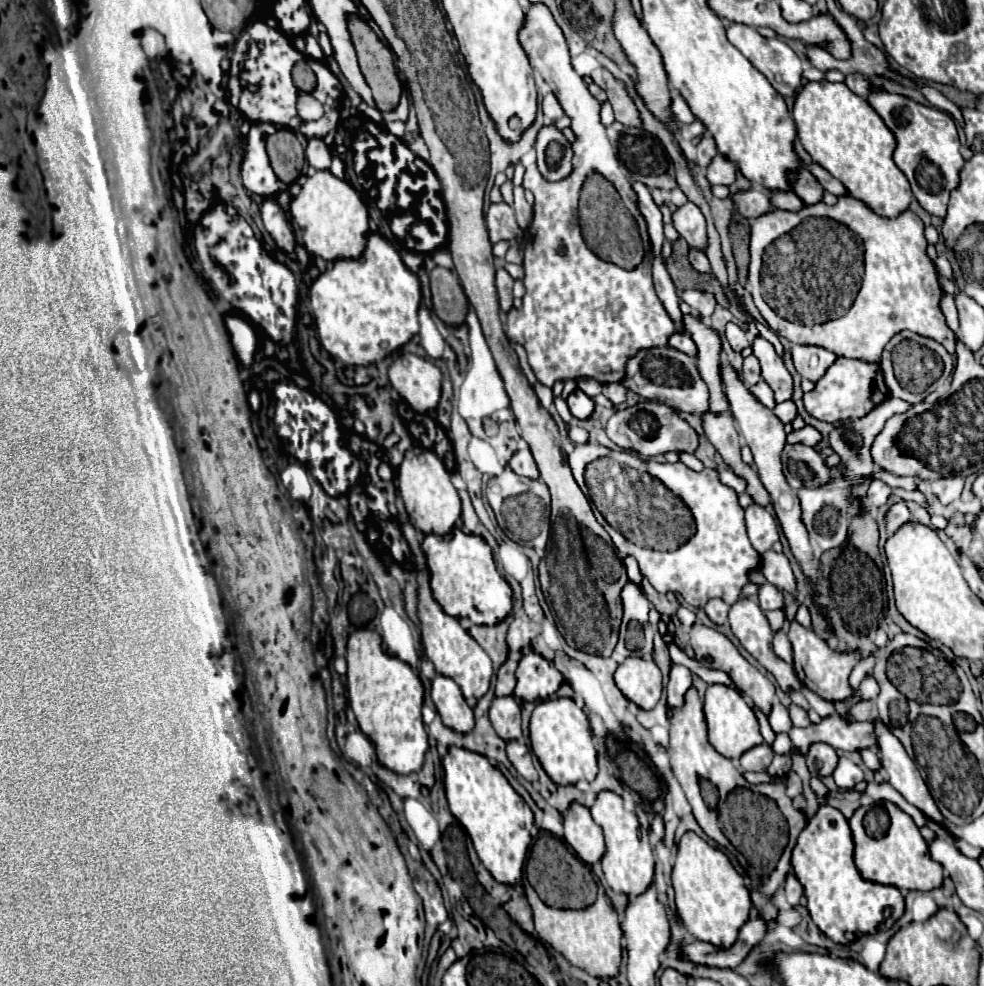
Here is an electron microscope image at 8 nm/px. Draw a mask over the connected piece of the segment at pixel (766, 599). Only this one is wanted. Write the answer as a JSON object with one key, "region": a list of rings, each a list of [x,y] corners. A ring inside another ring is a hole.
{"region":[[[760,569],[752,571],[750,583],[758,585],[758,605],[760,605],[762,611],[782,609],[784,607],[784,593],[780,589],[776,589],[772,583],[768,583]]]}

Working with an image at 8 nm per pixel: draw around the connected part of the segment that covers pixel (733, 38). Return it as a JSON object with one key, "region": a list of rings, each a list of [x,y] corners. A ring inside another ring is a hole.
{"region":[[[732,23],[728,29],[728,39],[730,43],[758,69],[762,71],[768,81],[774,85],[774,89],[782,95],[782,97],[794,97],[798,93],[798,89],[802,87],[802,61],[800,57],[788,47],[788,43],[780,41],[778,37],[774,39],[766,39],[762,37],[754,27],[748,25],[740,25],[740,23]]]}

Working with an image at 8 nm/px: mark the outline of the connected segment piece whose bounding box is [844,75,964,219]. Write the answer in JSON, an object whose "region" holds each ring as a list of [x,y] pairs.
{"region":[[[846,75],[846,87],[856,95],[868,99],[868,103],[878,111],[888,129],[896,135],[898,147],[894,151],[894,163],[906,175],[912,185],[912,193],[918,203],[930,213],[944,219],[948,209],[950,191],[958,187],[960,169],[964,167],[964,159],[960,155],[958,131],[952,117],[936,107],[926,107],[914,103],[902,95],[892,95],[886,91],[874,91],[866,77],[862,75]]]}

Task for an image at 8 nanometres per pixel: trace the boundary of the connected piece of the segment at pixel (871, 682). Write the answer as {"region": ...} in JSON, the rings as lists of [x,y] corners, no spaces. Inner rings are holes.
{"region":[[[866,675],[866,679],[862,681],[862,685],[856,689],[856,695],[852,697],[852,699],[848,699],[846,703],[848,705],[852,705],[852,703],[856,703],[856,701],[862,701],[862,699],[870,699],[870,701],[874,701],[876,697],[878,697],[878,683],[876,683],[876,679],[872,677],[872,675]]]}

